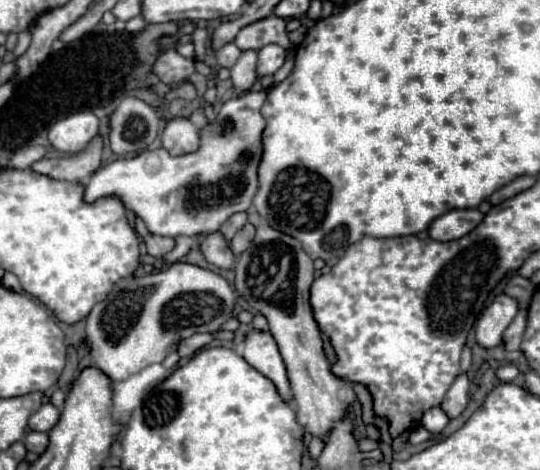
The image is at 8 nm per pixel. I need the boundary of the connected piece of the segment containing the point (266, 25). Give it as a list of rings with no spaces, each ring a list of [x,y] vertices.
[[[266,16],[258,22],[252,22],[248,26],[244,26],[236,38],[234,44],[240,50],[260,50],[266,44],[278,44],[282,48],[290,48],[290,40],[286,34],[286,22],[278,16]]]

